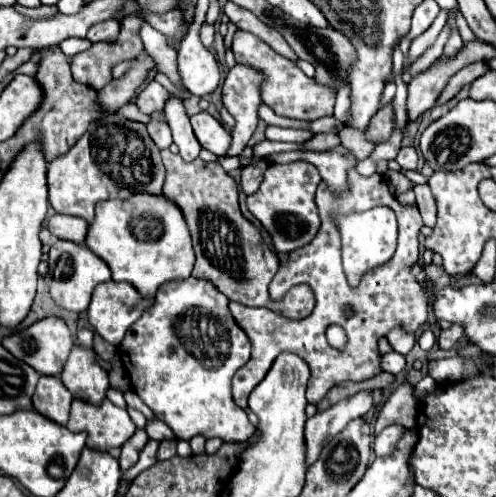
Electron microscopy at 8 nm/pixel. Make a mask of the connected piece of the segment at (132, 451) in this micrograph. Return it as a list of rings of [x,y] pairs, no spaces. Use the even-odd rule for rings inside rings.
[[[136,430],[136,432],[132,434],[132,438],[122,446],[122,454],[120,454],[122,472],[126,472],[128,468],[132,468],[132,466],[138,462],[138,456],[140,456],[142,448],[146,446],[146,442],[148,442],[146,430]]]

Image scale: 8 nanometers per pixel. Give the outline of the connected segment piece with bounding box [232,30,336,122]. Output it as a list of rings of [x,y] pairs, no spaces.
[[[238,30],[234,36],[234,44],[232,44],[232,52],[236,58],[236,64],[244,64],[256,72],[262,74],[262,84],[260,84],[260,98],[266,106],[270,106],[278,116],[286,116],[286,118],[294,118],[294,120],[316,120],[322,116],[330,114],[330,102],[336,100],[336,90],[334,88],[326,88],[322,84],[318,84],[314,78],[308,78],[294,62],[282,58],[280,54],[276,54],[264,40],[260,40],[258,36]]]

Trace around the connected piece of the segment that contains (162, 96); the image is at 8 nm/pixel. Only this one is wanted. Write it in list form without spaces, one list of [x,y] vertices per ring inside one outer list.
[[[150,82],[136,98],[136,106],[144,112],[144,114],[152,114],[158,110],[164,110],[166,102],[168,102],[170,94],[164,90],[164,86],[160,86],[158,82]]]

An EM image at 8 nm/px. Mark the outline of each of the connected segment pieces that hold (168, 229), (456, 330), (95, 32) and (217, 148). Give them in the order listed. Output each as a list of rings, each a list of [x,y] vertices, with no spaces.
[[[164,194],[148,198],[132,196],[128,200],[106,200],[104,204],[96,204],[96,216],[88,228],[86,246],[108,264],[112,270],[112,280],[134,284],[142,296],[154,296],[158,286],[168,280],[188,278],[196,260],[188,224],[184,224],[180,206],[172,204],[172,200],[168,200]]]
[[[452,324],[448,330],[442,330],[438,336],[438,344],[440,348],[448,350],[452,348],[460,338],[464,338],[464,326],[462,324]]]
[[[104,20],[104,22],[100,22],[100,24],[94,24],[90,30],[88,30],[88,34],[86,34],[86,38],[90,40],[90,42],[100,42],[100,40],[114,40],[116,36],[118,36],[118,32],[120,32],[120,26],[118,26],[118,20]]]
[[[200,112],[190,118],[190,124],[204,150],[210,150],[216,156],[224,156],[228,152],[228,146],[232,142],[230,132],[214,116],[210,116],[208,112]]]

